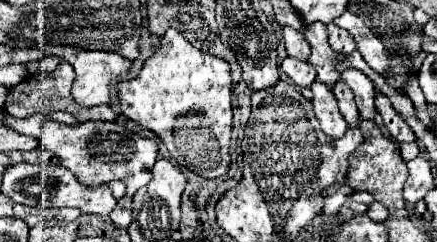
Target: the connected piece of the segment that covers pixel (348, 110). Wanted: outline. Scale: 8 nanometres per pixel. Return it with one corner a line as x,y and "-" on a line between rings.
339,79
337,85
333,87
333,93
335,93
337,101
339,101
339,111
345,117
345,121
349,125
357,125
359,123
359,113
357,113
357,105
355,105
355,99
353,99
351,89

